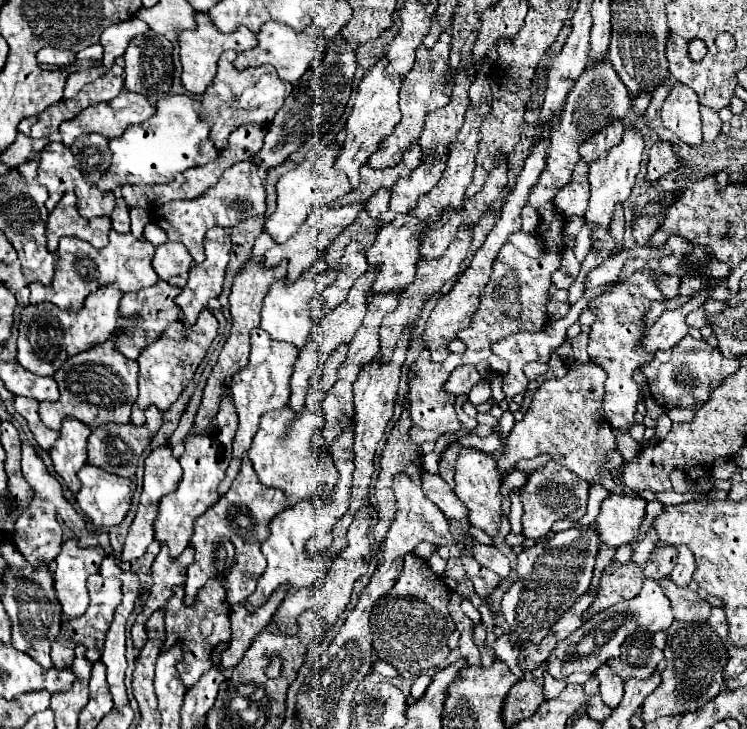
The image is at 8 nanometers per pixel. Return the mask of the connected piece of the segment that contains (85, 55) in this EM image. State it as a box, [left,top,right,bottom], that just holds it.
[78,45,102,67]

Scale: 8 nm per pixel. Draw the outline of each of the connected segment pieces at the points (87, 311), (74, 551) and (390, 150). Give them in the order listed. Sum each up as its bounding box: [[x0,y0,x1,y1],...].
[[18,283,124,375],[54,539,104,619],[368,31,454,169]]

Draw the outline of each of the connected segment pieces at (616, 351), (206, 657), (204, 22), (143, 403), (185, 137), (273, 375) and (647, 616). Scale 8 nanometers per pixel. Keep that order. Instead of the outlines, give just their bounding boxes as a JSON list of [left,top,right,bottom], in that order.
[[588,269,664,433],[162,577,230,687],[178,11,256,95],[132,309,218,425],[100,95,218,191],[218,327,300,495],[548,579,674,679]]

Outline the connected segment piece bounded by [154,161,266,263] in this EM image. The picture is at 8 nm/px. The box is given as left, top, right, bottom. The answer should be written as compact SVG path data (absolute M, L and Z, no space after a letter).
M242 161L230 167L222 179L210 187L204 195L196 199L176 199L170 203L164 203L156 211L156 223L168 233L170 241L184 243L194 259L194 263L202 263L204 259L204 245L202 239L208 229L212 227L234 227L238 221L244 221L248 217L262 215L266 211L266 189L264 181L256 173L256 165L252 161Z

